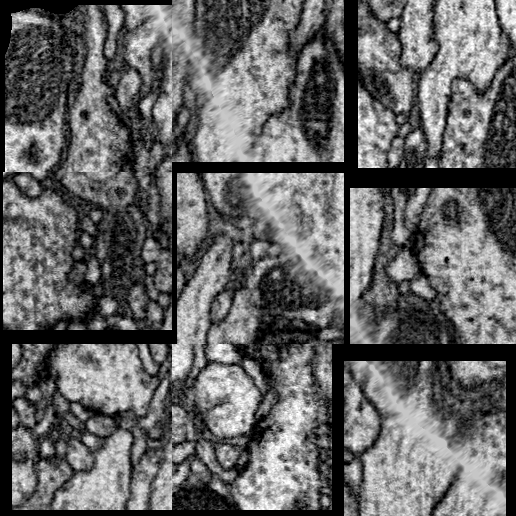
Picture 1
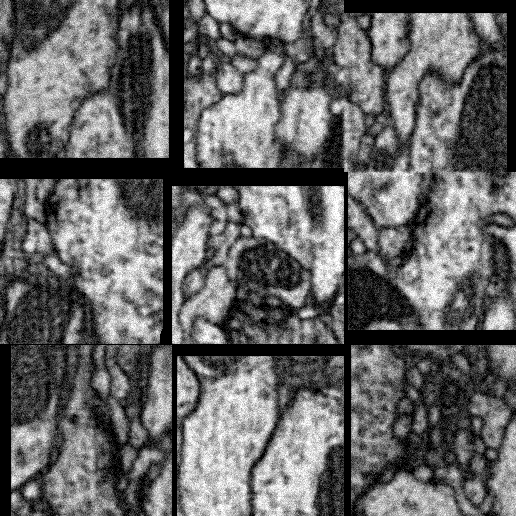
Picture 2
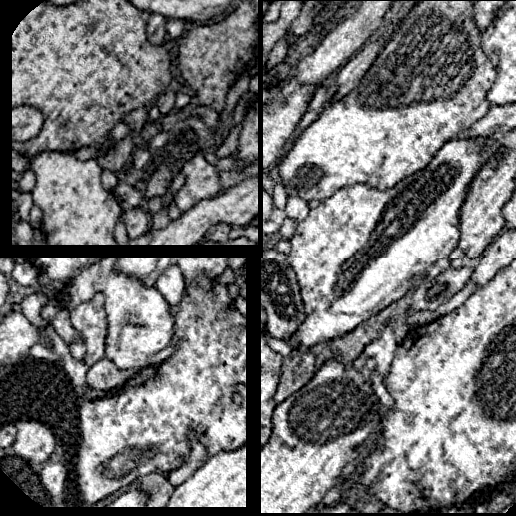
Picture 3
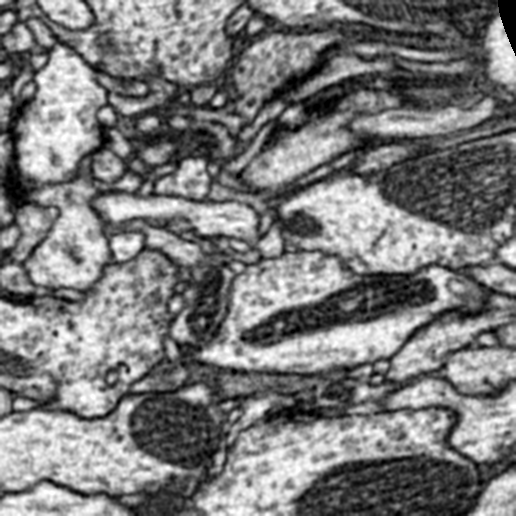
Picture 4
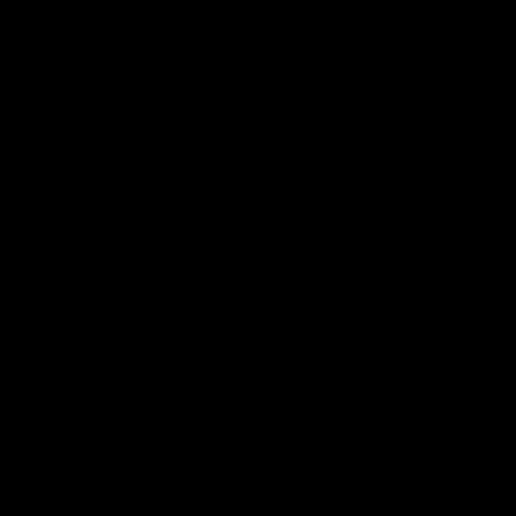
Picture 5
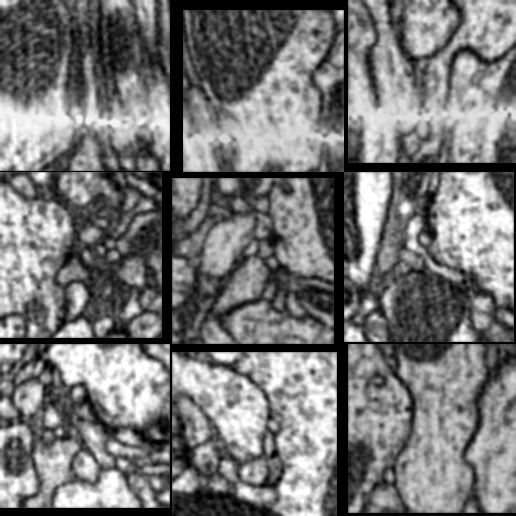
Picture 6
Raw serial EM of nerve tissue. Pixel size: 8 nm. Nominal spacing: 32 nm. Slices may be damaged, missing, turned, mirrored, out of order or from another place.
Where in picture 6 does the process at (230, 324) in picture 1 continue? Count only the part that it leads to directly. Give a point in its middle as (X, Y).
(249, 281)

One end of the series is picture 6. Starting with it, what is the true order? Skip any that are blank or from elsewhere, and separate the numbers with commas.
6, 4, 3, 2, 1

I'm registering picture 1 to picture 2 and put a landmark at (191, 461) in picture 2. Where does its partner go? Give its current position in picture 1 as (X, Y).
(372, 497)

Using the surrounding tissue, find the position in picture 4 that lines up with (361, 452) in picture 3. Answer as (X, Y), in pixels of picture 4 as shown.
(169, 485)

